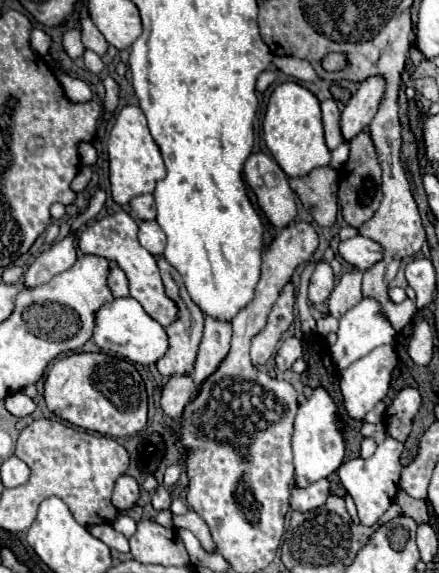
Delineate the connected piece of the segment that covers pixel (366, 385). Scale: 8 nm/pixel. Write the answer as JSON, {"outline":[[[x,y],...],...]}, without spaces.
{"outline":[[[390,344],[378,346],[374,348],[368,356],[360,358],[358,362],[354,362],[352,366],[348,366],[346,370],[340,372],[340,392],[344,398],[344,410],[350,418],[362,422],[364,416],[378,404],[384,400],[384,396],[388,394],[390,388],[390,378],[392,378],[392,370],[396,366],[396,352]]]}

